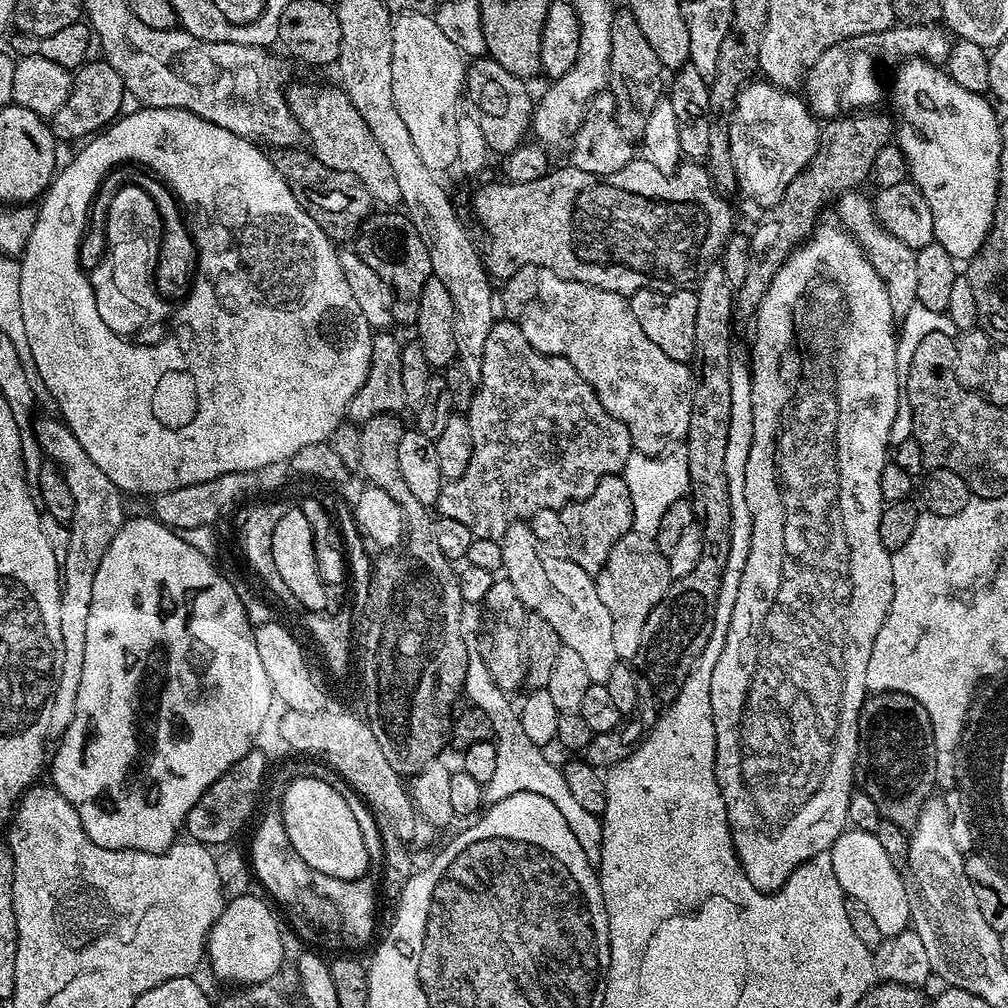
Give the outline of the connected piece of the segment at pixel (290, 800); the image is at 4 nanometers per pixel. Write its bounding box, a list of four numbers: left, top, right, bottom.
[280,778,370,880]

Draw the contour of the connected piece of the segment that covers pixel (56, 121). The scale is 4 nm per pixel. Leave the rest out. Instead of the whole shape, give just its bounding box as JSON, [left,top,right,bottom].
[50,58,126,142]

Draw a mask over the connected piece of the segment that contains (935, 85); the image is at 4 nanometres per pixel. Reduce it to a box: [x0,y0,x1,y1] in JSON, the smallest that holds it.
[890,60,1001,262]

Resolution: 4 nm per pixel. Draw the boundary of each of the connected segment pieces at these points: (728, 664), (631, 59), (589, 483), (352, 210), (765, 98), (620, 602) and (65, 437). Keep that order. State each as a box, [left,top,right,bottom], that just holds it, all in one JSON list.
[[710,223,902,892],[608,10,666,138],[434,318,634,541],[275,147,374,242],[726,82,821,210],[594,530,673,662],[34,415,124,741]]

